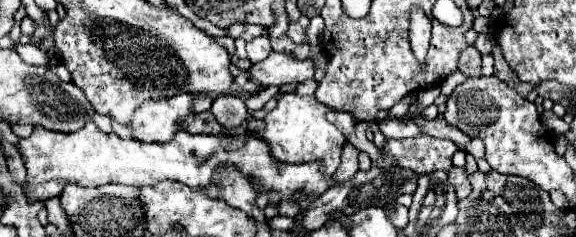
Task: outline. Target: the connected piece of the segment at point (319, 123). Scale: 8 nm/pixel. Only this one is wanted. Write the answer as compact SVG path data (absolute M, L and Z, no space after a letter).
M280 94L278 106L266 114L264 118L266 126L262 132L258 132L258 136L268 144L272 158L276 158L278 162L288 162L288 164L318 162L324 174L334 174L340 164L342 146L346 138L340 130L336 130L332 122L326 120L326 112L328 106L320 104L314 96Z

